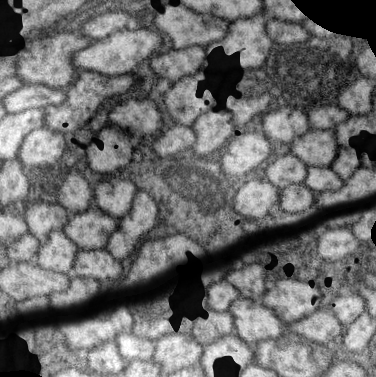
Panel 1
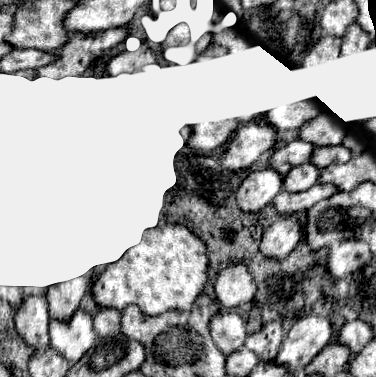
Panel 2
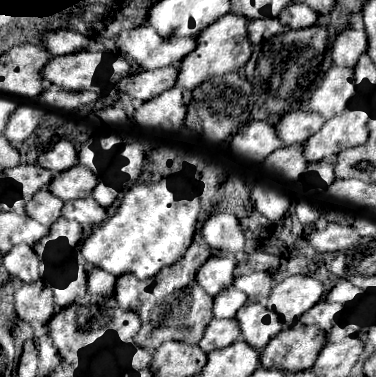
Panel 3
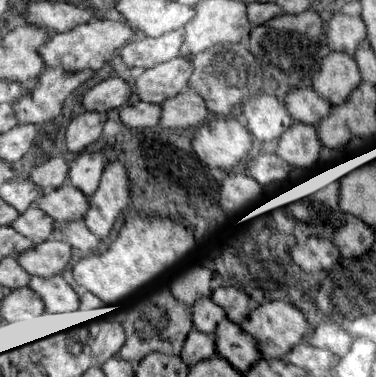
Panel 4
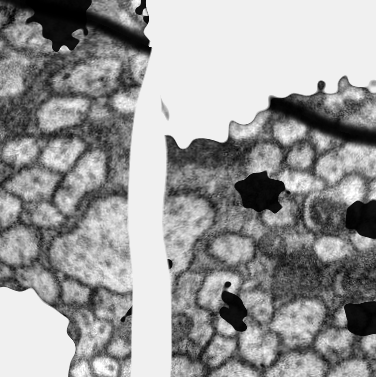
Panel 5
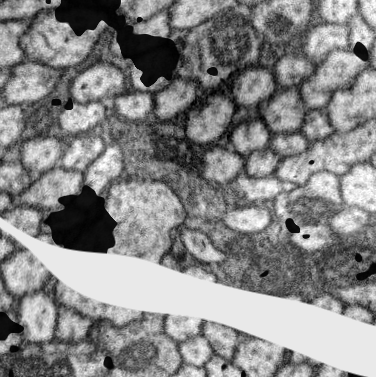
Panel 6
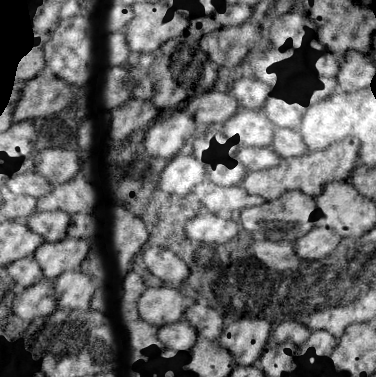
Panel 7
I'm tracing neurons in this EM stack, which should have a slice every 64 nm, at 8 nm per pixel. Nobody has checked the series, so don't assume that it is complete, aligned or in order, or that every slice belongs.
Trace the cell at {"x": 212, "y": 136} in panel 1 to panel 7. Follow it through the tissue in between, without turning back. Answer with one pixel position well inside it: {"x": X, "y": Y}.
{"x": 136, "y": 115}

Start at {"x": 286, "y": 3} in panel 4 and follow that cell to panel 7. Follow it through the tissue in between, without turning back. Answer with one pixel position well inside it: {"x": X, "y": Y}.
{"x": 231, "y": 15}

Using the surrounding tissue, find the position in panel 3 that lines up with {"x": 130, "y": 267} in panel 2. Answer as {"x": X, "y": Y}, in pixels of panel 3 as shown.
{"x": 128, "y": 230}

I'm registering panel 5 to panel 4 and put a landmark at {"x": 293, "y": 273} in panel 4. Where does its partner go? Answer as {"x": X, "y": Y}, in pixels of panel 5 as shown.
{"x": 319, "y": 267}

